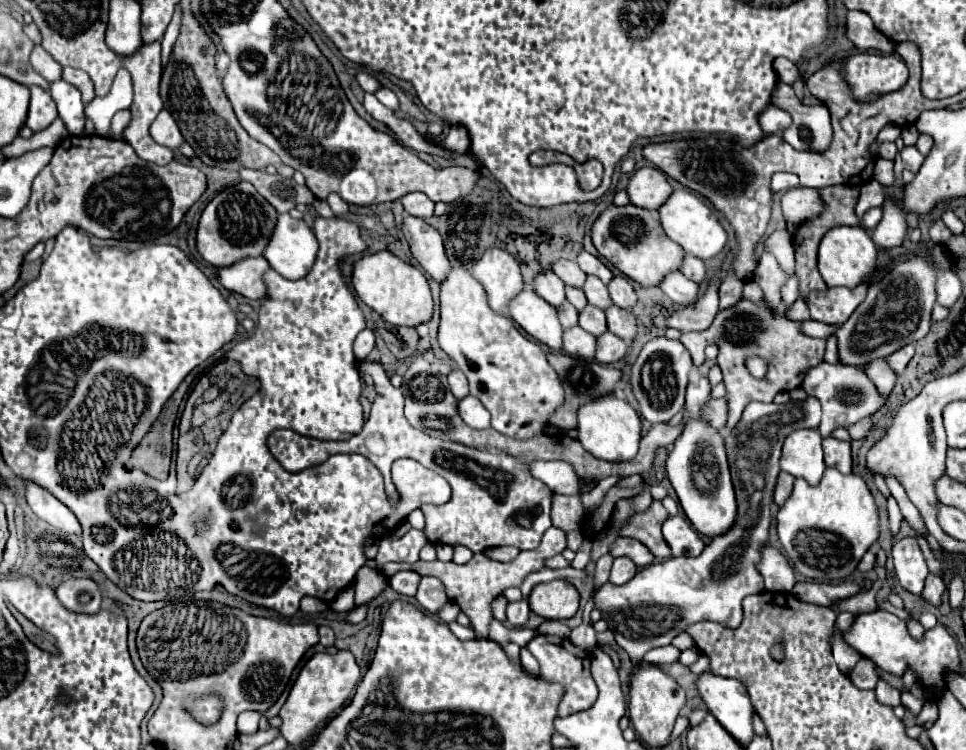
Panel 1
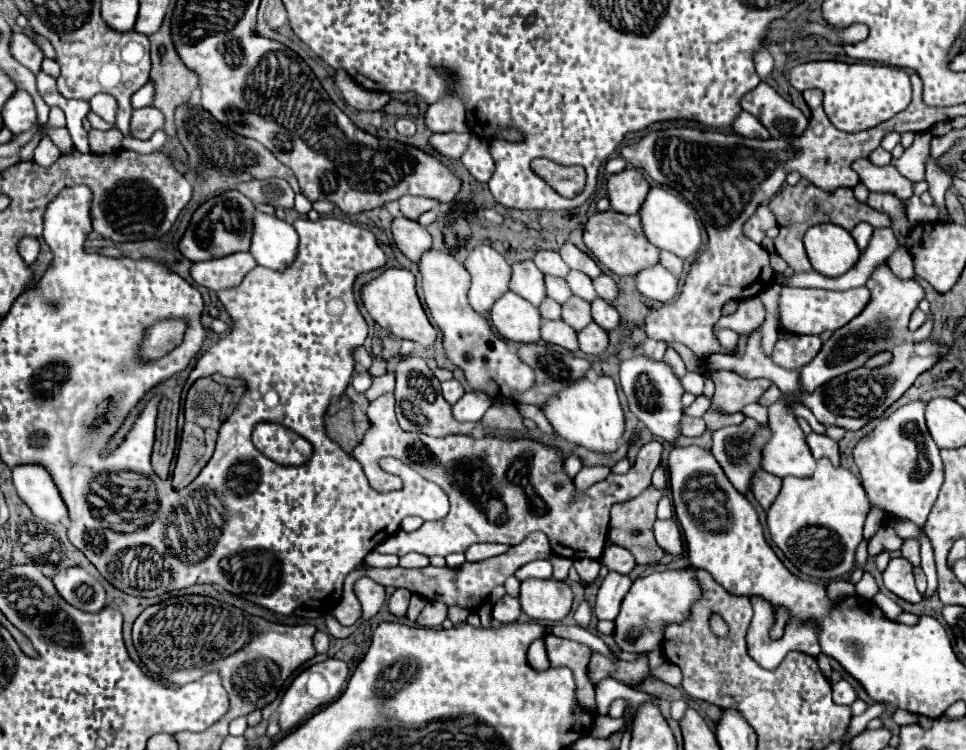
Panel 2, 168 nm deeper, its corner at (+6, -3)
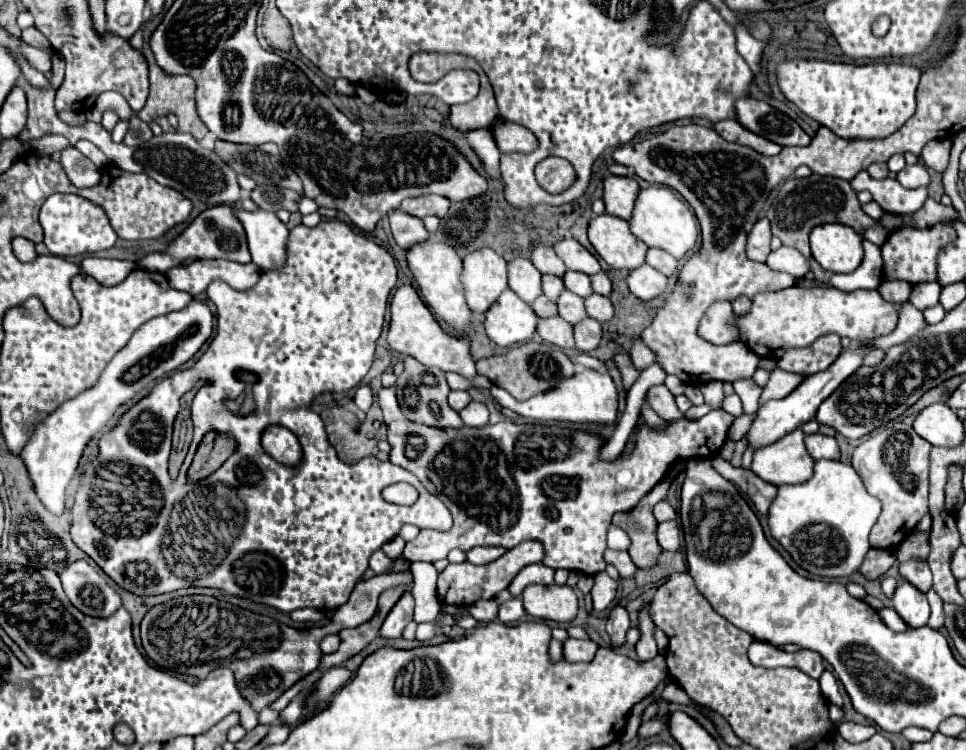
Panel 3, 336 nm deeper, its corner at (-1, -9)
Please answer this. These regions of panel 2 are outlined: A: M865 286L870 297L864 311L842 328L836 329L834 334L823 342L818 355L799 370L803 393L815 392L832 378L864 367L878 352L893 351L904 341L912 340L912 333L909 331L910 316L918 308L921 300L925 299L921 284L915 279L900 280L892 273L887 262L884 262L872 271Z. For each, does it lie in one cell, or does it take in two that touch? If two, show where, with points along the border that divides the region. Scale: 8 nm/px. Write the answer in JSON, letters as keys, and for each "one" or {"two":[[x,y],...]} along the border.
{"A":"one"}

